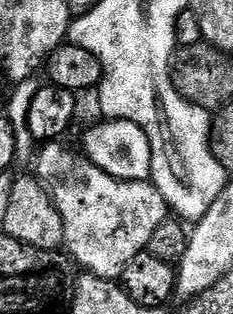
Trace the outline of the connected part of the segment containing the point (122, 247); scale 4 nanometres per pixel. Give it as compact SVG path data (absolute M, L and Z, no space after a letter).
M45 143L40 146L41 149L37 153L37 173L35 172L35 180L41 185L41 190L49 196L51 203L57 208L59 215L63 221L63 235L65 236L63 245L67 250L68 256L78 261L82 265L86 274L95 277L104 277L106 279L117 279L124 274L127 263L131 263L131 259L135 259L135 255L146 252L149 248L149 240L151 235L155 235L155 227L159 227L159 223L163 223L167 219L167 206L163 195L149 181L120 181L111 175L107 175L99 167L95 167L95 163L91 163L89 158L80 152L72 153L67 146L61 145L65 143Z

